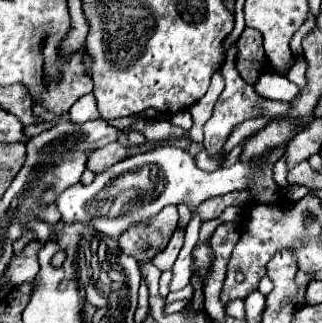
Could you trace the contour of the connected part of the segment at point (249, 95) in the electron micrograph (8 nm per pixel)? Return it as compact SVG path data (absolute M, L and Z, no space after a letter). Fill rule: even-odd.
M236 42L232 44L226 54L226 61L222 65L222 75L226 79L226 87L224 91L220 93L218 97L218 103L214 105L214 113L212 117L206 121L204 125L204 149L208 151L210 157L218 157L218 159L224 159L224 143L228 141L232 129L248 119L256 119L256 117L282 117L290 105L288 103L282 103L282 101L270 101L270 99L264 99L260 97L252 85L248 85L236 71L236 58L238 50Z

